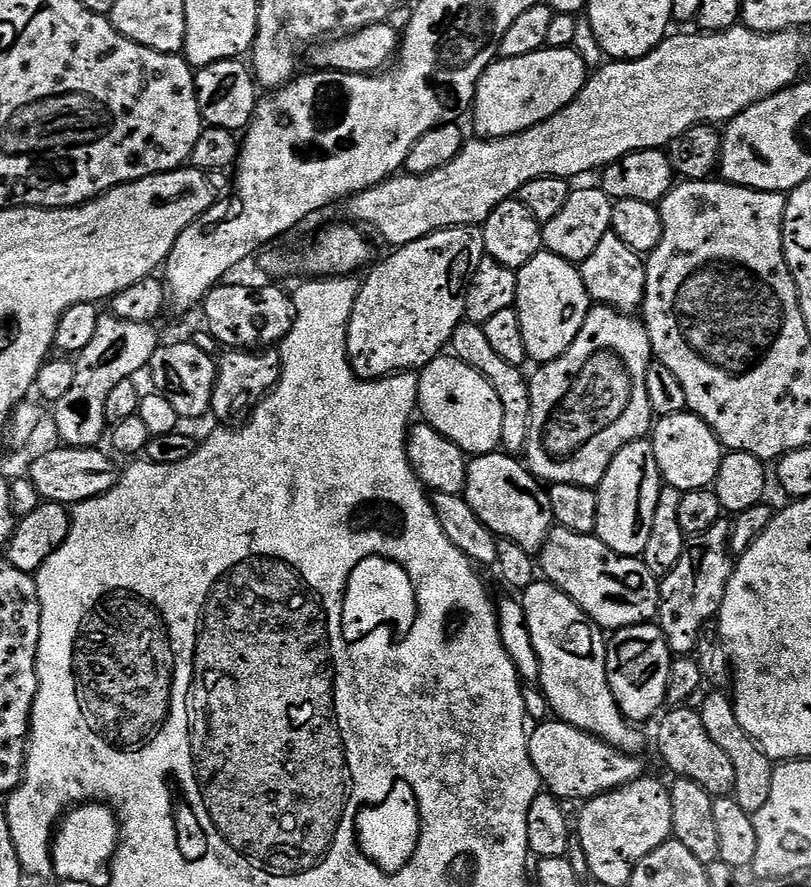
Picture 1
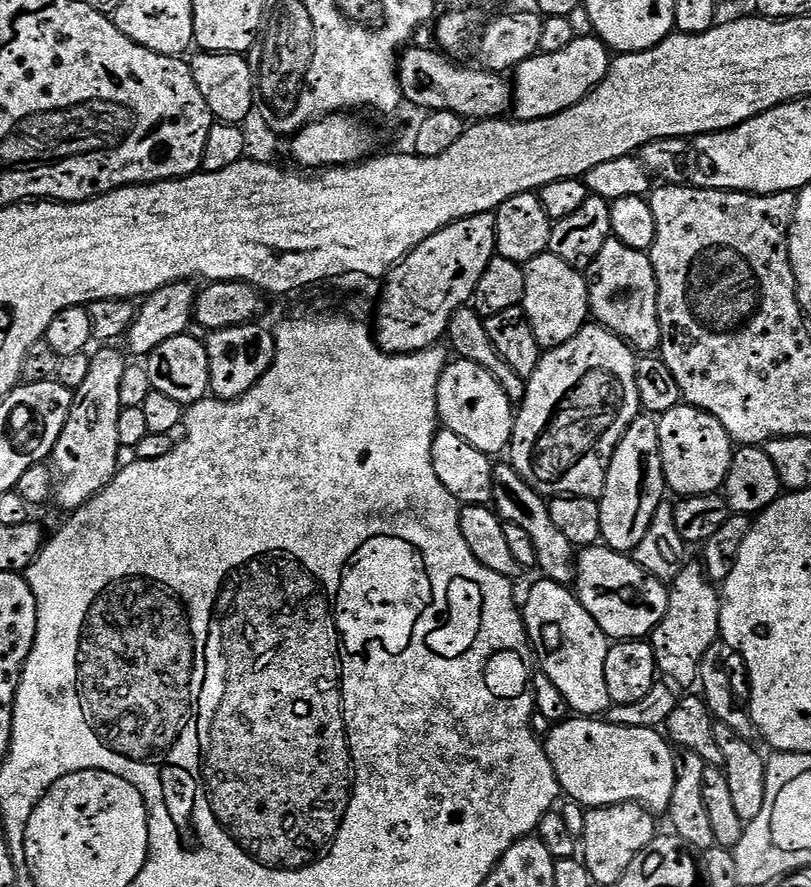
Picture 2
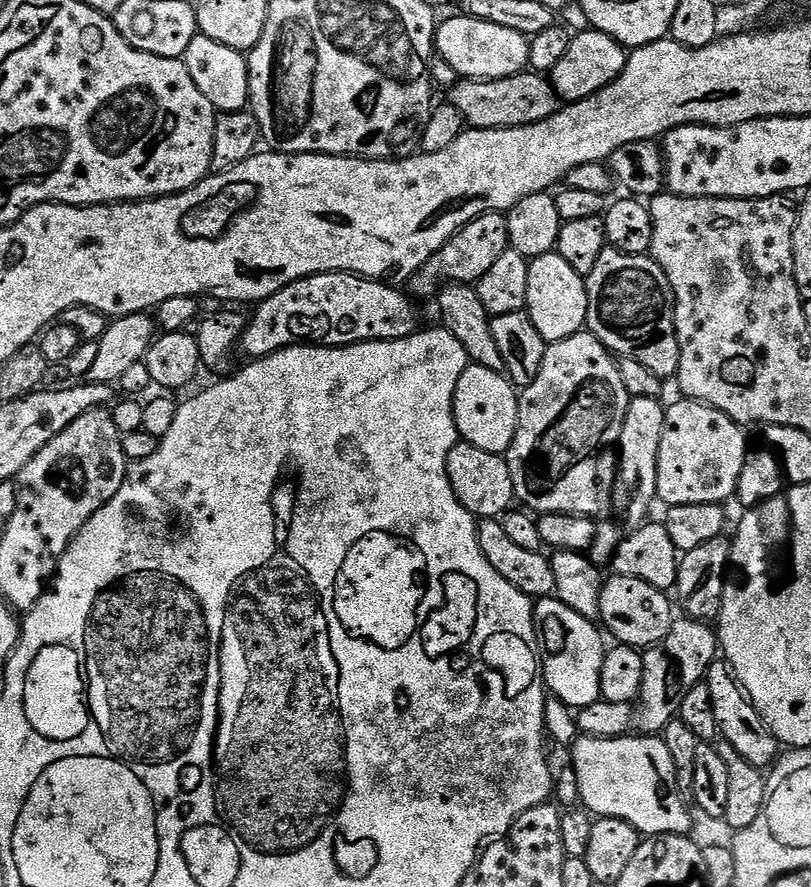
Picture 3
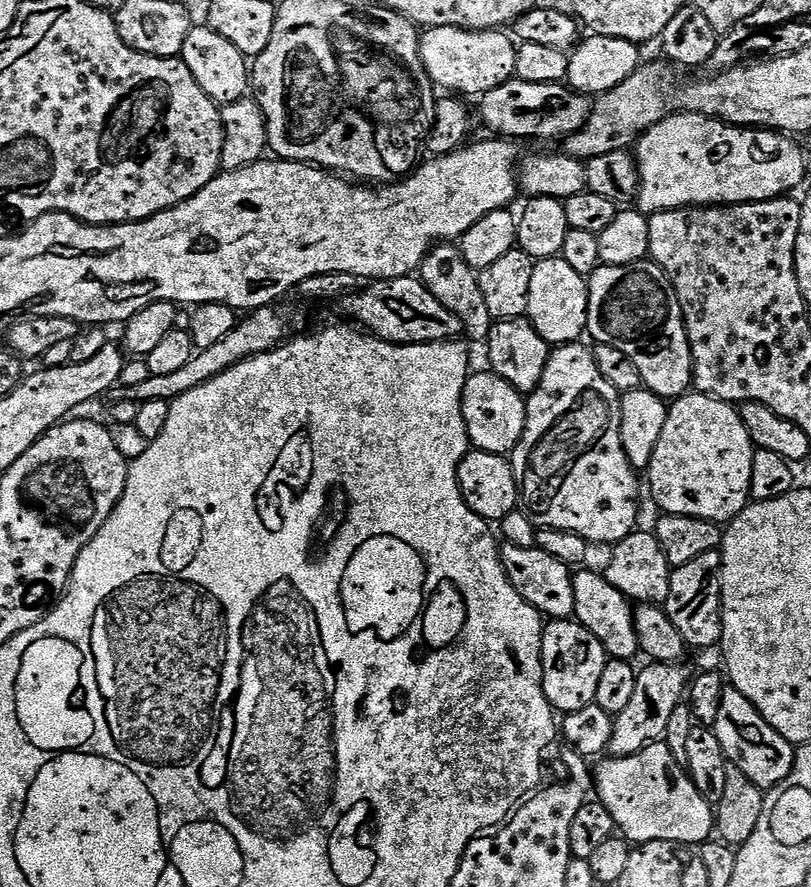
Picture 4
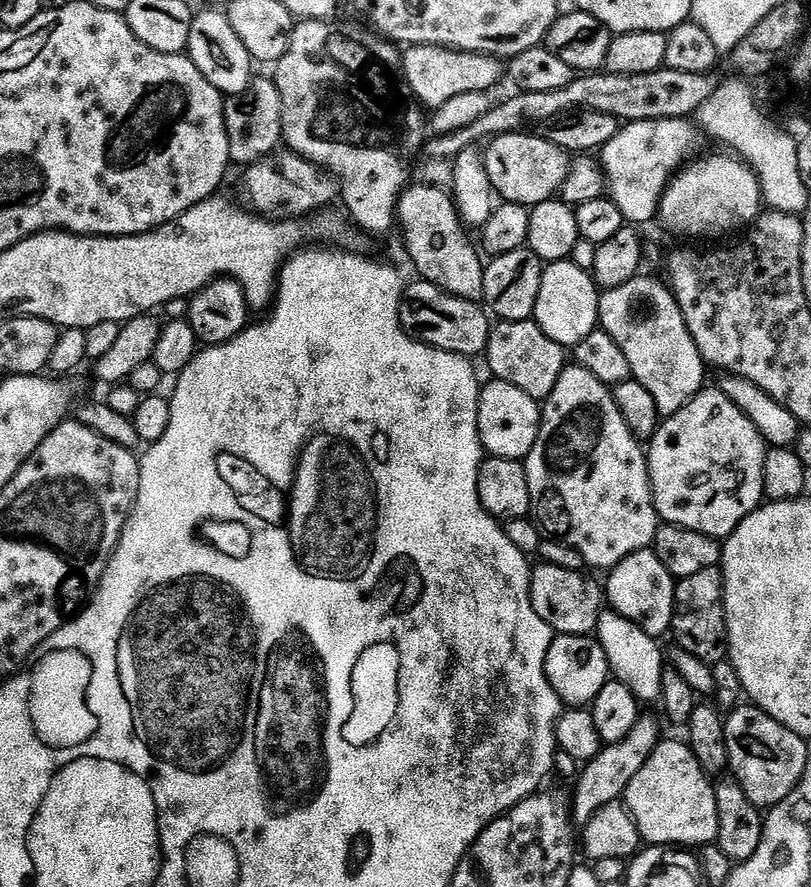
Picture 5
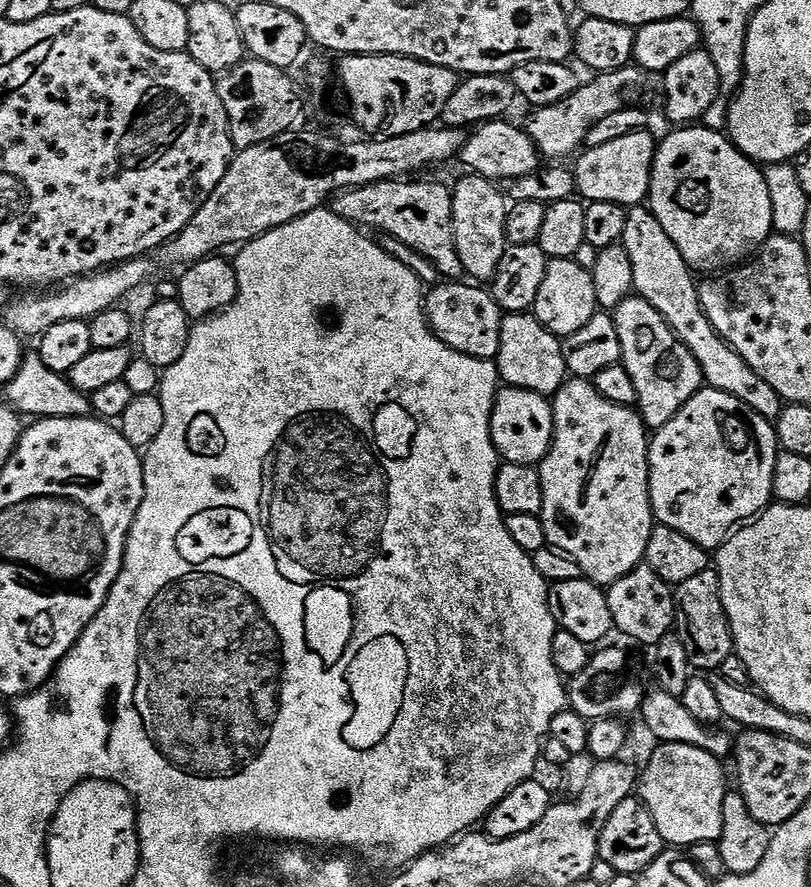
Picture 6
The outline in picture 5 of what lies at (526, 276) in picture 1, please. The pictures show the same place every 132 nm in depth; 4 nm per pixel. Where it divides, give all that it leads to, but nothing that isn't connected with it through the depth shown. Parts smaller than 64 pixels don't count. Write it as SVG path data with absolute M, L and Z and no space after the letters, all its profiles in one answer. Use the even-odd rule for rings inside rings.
M571 258L551 261L542 274L542 284L538 286L535 322L565 350L575 349L576 344L599 325L600 297L591 272L582 270Z

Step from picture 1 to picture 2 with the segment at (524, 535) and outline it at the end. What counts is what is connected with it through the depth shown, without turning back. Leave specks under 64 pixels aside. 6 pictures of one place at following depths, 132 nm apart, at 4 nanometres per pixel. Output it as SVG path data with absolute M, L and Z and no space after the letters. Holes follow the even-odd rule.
M497 463L494 468L494 490L492 491L492 504L494 511L505 524L522 526L526 534L534 541L534 550L538 550L538 568L547 579L568 586L576 578L576 558L577 549L573 548L572 543L550 522L550 510L548 500L535 492L517 473L511 463Z

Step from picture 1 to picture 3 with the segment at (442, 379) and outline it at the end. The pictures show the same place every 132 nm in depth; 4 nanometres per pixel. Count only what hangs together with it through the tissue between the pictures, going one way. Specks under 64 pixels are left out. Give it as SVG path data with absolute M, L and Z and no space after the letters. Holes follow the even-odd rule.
M469 363L454 392L454 418L459 439L463 443L478 446L478 450L507 453L520 421L518 389L504 372L486 370L486 366Z

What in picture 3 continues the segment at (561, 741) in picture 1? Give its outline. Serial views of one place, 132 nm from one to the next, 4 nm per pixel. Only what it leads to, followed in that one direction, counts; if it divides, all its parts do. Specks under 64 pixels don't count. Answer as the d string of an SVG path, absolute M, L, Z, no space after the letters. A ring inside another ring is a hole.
M629 734L613 740L598 739L593 736L580 736L571 745L570 761L572 769L577 774L579 803L593 817L614 818L634 826L636 831L645 837L650 836L687 836L693 830L692 816L684 805L676 771L674 758L670 750L666 750L663 739L656 734Z

